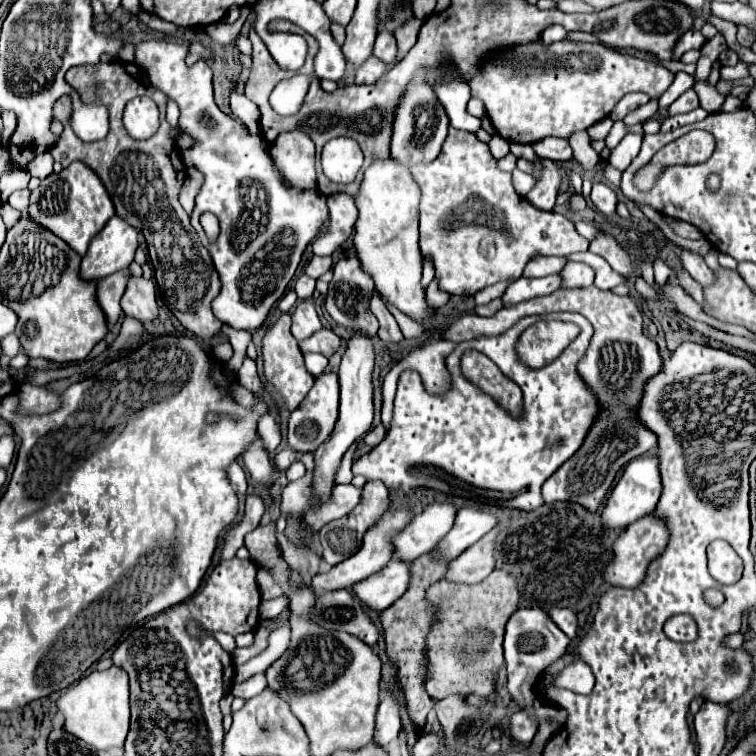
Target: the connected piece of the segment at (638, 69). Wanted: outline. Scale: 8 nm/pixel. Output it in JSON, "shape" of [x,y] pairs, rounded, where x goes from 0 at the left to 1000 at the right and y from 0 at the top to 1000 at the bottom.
{"shape":[[[747,50],[726,61],[716,58],[716,53],[705,53],[700,58],[684,58],[684,63],[671,63],[652,79],[647,74],[636,95],[631,95],[626,106],[618,106],[618,111],[623,114],[623,127],[642,138],[642,151],[660,180],[673,188],[705,190],[724,180],[753,183],[753,177],[763,172],[776,172],[787,161],[803,156],[813,138],[832,122],[853,122],[861,130],[872,130],[888,114],[890,103],[890,95],[874,85],[840,77],[829,69],[811,66],[798,58],[758,56]]]}

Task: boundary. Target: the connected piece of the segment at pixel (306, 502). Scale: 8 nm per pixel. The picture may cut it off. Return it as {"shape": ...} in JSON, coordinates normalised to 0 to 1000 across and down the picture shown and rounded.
{"shape":[[[401,601],[398,603],[398,611],[403,614],[406,624],[401,632],[390,635],[390,638],[382,638],[377,646],[374,646],[374,653],[372,653],[372,680],[380,685],[382,680],[393,680],[393,683],[401,683],[411,667],[419,661],[417,651],[414,651],[414,624],[417,624],[417,608],[414,608],[414,601]]]}

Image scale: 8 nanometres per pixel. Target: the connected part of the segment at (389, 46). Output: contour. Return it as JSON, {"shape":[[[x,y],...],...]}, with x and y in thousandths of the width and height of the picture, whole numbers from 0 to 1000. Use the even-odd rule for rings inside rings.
{"shape":[[[504,37],[499,45],[499,53],[496,53],[496,61],[493,61],[493,74],[499,74],[507,82],[520,82],[522,71],[525,71],[522,48],[515,40]]]}

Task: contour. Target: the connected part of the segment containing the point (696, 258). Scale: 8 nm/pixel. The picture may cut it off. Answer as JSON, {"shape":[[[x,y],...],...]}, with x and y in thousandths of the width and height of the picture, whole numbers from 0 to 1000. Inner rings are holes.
{"shape":[[[901,331],[901,349],[927,378],[935,378],[946,370],[943,357],[938,357],[933,344],[925,336],[914,333],[914,331]]]}

